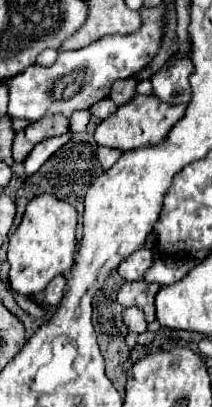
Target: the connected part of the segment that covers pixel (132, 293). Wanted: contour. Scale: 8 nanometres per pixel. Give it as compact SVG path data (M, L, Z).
M145 280L125 282L117 294L121 306L139 306L145 312L145 320L155 320L155 294L159 292L159 284L147 284Z

